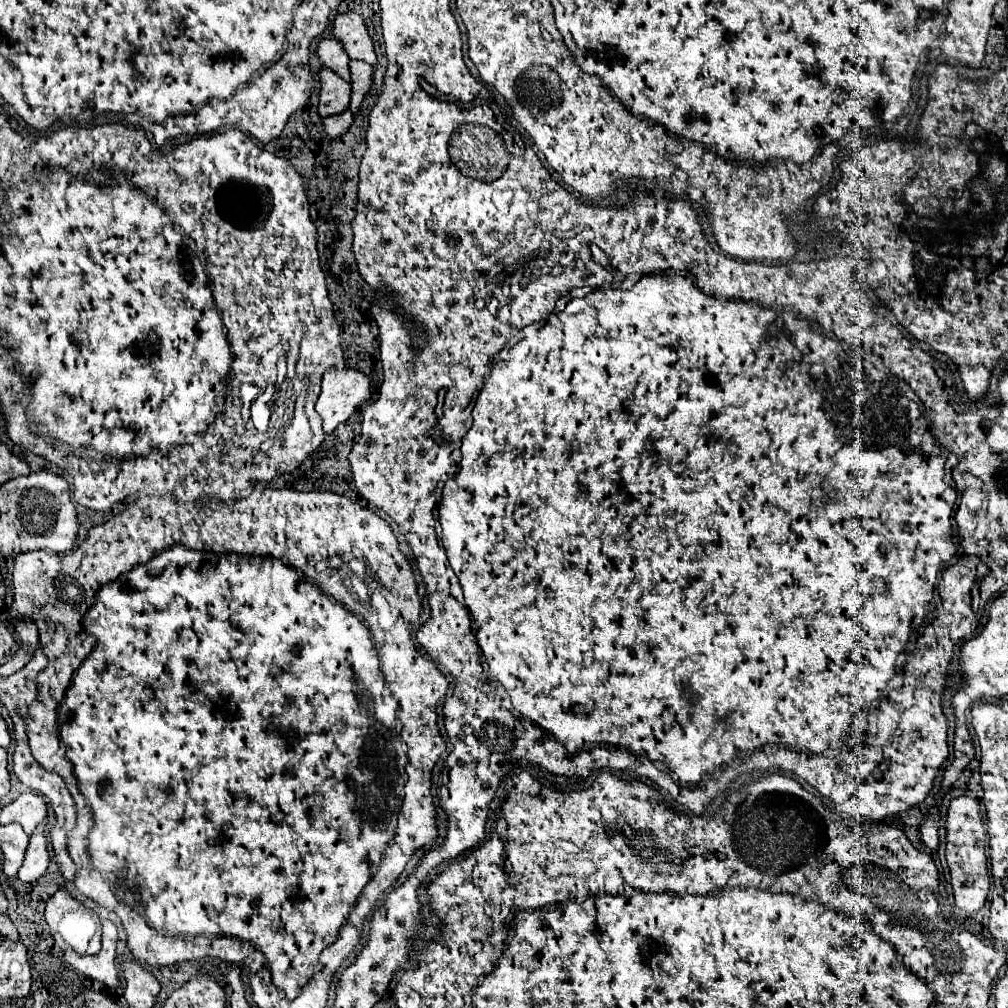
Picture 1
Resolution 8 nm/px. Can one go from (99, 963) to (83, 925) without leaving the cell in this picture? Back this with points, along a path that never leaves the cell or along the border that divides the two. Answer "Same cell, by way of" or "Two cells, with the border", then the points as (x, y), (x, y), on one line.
Two cells, with the border (63, 951), (66, 951), (67, 949), (72, 949), (75, 950), (79, 955), (87, 956), (97, 954), (101, 950)

